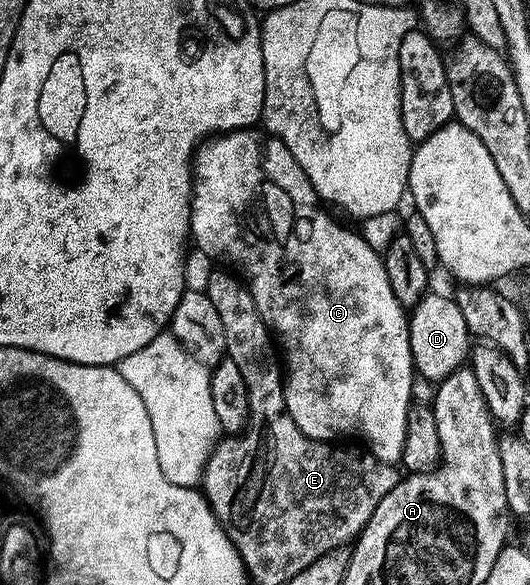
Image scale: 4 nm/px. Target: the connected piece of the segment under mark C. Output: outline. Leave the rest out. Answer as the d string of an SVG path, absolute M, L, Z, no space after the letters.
M254 128L232 130L229 134L211 137L205 144L199 146L195 153L190 195L190 232L193 245L198 245L210 258L226 258L225 265L237 271L250 287L256 308L267 326L279 339L283 338L280 346L284 351L288 369L284 374L282 400L284 409L292 416L296 428L300 428L304 436L317 442L333 443L338 440L334 438L350 438L353 434L358 438L367 438L370 441L368 443L370 453L385 462L398 464L401 463L404 452L405 432L408 429L408 416L412 405L410 397L414 394L414 380L416 381L412 348L409 346L408 314L396 300L392 292L392 284L388 284L388 272L383 255L367 244L361 233L354 231L353 234L352 231L345 230L344 227L333 222L321 208L323 209L318 193L312 188L308 176L300 168L300 164L296 164L292 152L288 152L288 148L279 138L267 137L262 132L257 134Z

